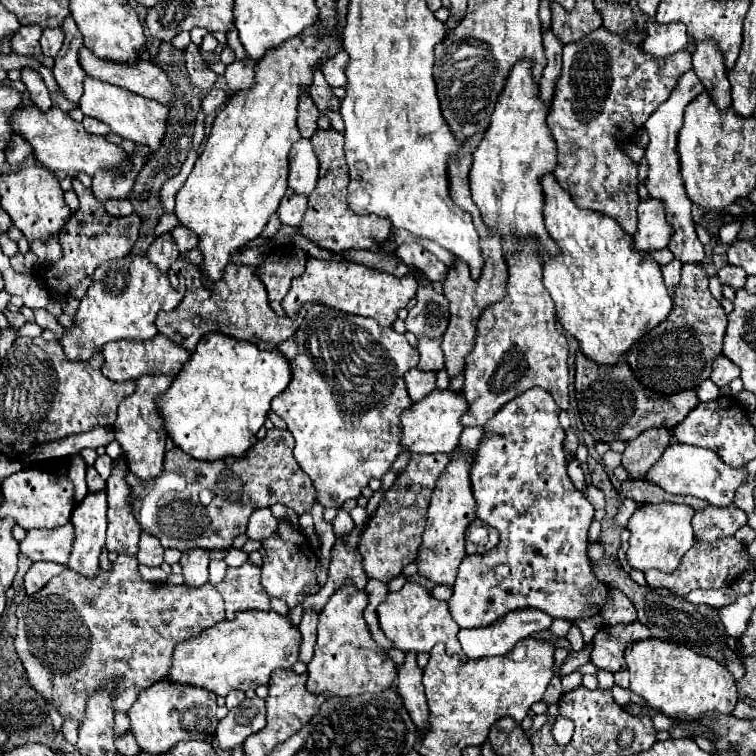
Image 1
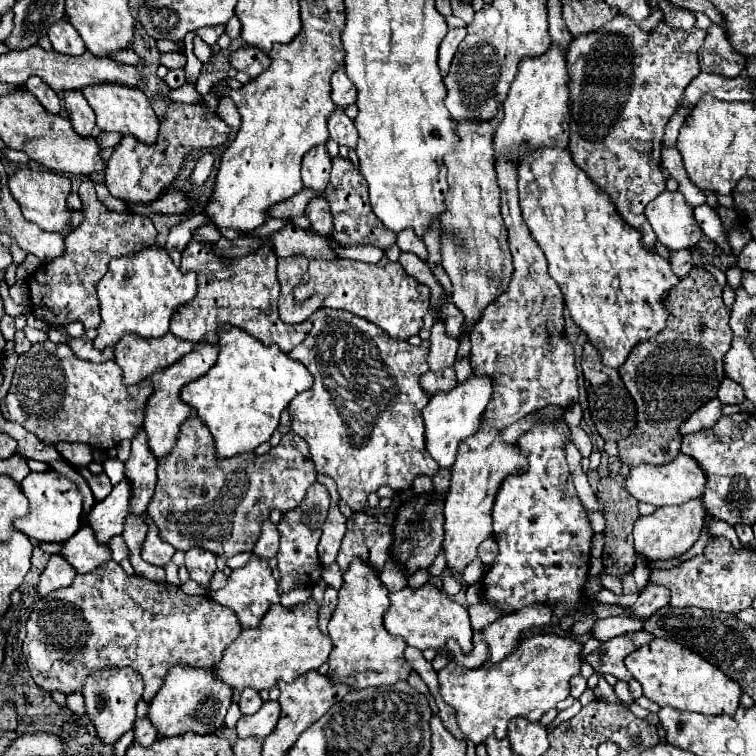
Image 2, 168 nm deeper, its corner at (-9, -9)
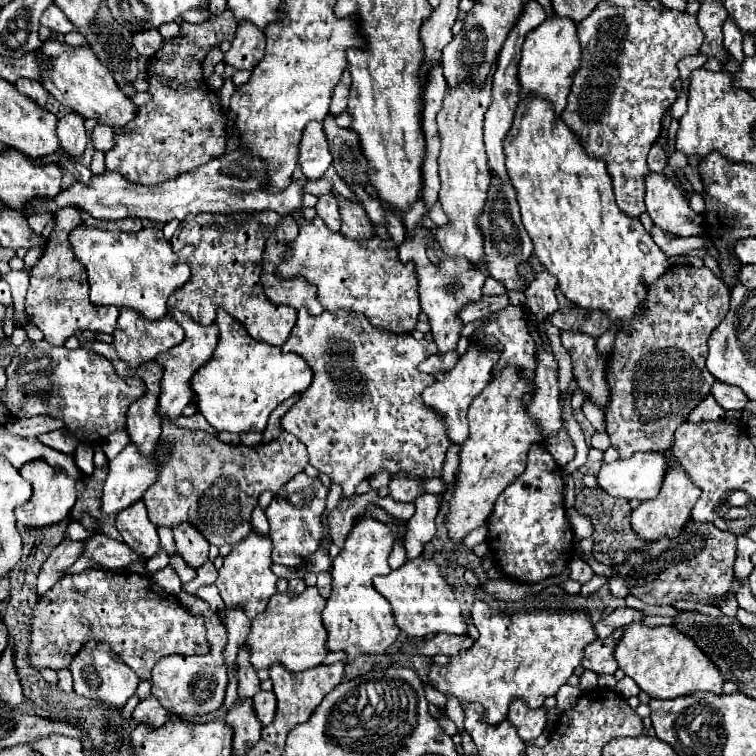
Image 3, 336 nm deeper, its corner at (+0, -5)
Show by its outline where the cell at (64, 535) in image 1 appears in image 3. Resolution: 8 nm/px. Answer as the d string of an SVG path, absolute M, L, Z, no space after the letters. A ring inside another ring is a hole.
M94 534L84 540L84 552L80 554L80 560L72 564L68 574L78 574L94 566L104 566L106 570L126 568L130 562L138 558L140 556L132 552L124 542L112 540L106 534Z

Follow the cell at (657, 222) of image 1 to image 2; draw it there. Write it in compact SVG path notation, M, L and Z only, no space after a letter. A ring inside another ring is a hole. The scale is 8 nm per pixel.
M661 192L647 204L645 216L657 238L669 250L693 248L703 234L693 216L693 208L685 202L681 192Z

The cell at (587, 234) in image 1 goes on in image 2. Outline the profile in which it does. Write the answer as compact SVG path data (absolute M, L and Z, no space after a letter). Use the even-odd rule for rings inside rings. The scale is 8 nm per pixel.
M523 144L519 148L517 170L523 218L549 262L549 274L559 284L565 296L565 306L575 324L599 350L603 364L619 368L635 344L649 340L665 328L665 296L679 278L673 274L667 258L641 244L641 234L617 214L613 200L605 196L605 192L579 166L575 166L569 148L537 148L531 152Z

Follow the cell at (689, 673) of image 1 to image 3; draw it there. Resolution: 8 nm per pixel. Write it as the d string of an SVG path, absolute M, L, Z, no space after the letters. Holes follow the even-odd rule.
M640 622L624 626L624 636L614 650L616 662L626 676L630 676L650 698L670 700L690 696L692 692L714 692L722 694L724 678L714 668L712 660L700 652L700 648L682 632L672 626L648 628Z

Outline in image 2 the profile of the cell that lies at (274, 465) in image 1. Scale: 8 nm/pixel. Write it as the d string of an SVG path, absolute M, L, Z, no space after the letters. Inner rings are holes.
M189 416L179 428L173 450L159 460L159 480L155 486L155 494L149 502L147 514L157 524L159 536L177 550L185 552L193 546L199 546L213 552L215 556L231 558L239 552L253 550L261 534L261 524L269 518L271 508L279 508L281 512L293 510L305 498L305 492L313 482L315 482L315 464L311 460L309 446L295 432L287 432L281 438L279 446L271 448L263 456L257 456L255 452L245 452L241 456L221 460L217 458L209 428L205 428L205 424L197 416Z

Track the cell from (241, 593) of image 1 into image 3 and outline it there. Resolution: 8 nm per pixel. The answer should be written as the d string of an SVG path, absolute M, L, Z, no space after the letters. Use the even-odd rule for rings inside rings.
M250 532L244 542L232 548L232 552L224 560L224 566L218 570L218 580L216 580L216 586L220 590L226 608L240 608L250 620L254 620L260 612L264 612L270 596L276 594L276 576L270 570L272 564L270 552L272 552L270 538L258 536L254 532Z

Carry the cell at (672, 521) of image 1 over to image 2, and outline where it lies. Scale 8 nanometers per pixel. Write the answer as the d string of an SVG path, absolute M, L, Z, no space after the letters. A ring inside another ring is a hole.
M695 498L689 500L681 506L663 506L657 508L653 514L649 516L639 516L635 528L633 528L633 538L635 538L635 550L641 552L643 556L647 556L649 560L657 560L657 558L673 558L673 556L681 556L683 552L687 552L695 540L701 536L701 526L705 522L705 506L703 506L703 498Z

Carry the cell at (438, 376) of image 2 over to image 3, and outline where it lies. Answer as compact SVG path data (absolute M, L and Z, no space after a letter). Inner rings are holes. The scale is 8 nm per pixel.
M452 350L452 352L446 352L444 356L438 356L438 354L434 354L434 356L430 356L430 358L426 358L422 364L420 364L420 372L424 372L424 374L438 374L438 372L450 372L454 366L456 366L456 362L458 362L458 354Z

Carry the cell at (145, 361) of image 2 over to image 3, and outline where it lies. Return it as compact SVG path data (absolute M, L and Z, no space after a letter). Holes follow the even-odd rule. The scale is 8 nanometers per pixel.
M120 310L118 324L116 324L116 330L112 336L114 336L112 346L116 348L118 358L124 360L130 368L136 368L140 364L154 360L160 352L166 352L172 346L178 346L184 340L184 330L170 316L164 316L162 320L150 322L150 320L142 320L134 310Z

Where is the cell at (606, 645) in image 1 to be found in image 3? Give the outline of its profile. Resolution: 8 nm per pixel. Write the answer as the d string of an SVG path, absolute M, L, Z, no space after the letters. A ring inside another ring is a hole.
M616 628L608 638L596 640L584 648L584 660L582 666L586 670L592 670L596 674L614 674L618 670L618 664L614 660L614 648L618 646L620 638L624 634L624 628Z

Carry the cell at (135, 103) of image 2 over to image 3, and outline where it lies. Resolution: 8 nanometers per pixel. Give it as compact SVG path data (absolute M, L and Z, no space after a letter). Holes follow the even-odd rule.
M58 40L42 44L42 86L64 106L84 118L108 126L124 126L136 118L138 106L120 90L112 72L100 64L90 48L70 48Z

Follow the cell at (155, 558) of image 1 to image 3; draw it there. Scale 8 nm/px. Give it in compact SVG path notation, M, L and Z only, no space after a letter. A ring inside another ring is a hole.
M142 500L132 504L132 508L126 508L124 512L118 512L116 528L122 534L124 542L134 552L140 552L140 556L152 558L162 548L156 526L148 520L146 506L144 506Z

